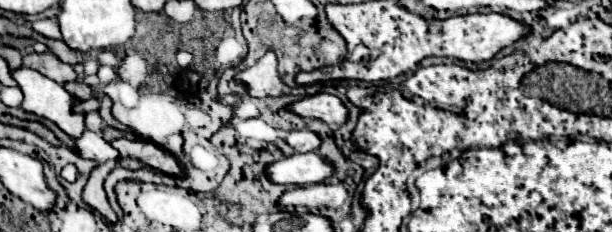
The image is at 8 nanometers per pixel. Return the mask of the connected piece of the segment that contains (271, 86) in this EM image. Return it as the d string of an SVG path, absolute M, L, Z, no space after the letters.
M272 50L266 52L252 68L240 72L236 80L246 84L250 94L256 98L288 94L288 86L280 82L280 76L276 72L276 56L272 54Z

